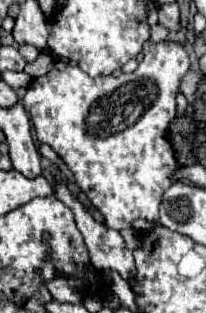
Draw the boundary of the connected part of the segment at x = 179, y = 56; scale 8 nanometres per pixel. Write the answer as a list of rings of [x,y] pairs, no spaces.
[[[147,40],[143,44],[143,62],[137,66],[135,72],[131,74],[119,74],[119,76],[97,76],[97,78],[91,78],[87,76],[79,66],[75,64],[63,64],[63,62],[57,62],[53,66],[53,70],[49,70],[45,76],[39,76],[39,78],[33,78],[33,82],[29,84],[21,104],[23,108],[29,112],[29,116],[33,116],[33,126],[35,126],[35,132],[37,132],[37,140],[41,144],[49,144],[63,160],[65,164],[71,168],[71,172],[75,174],[75,180],[77,180],[77,186],[87,194],[87,198],[91,200],[91,204],[103,214],[105,218],[105,226],[107,228],[113,228],[113,230],[123,230],[123,228],[131,228],[131,222],[137,220],[137,218],[143,218],[143,220],[149,220],[149,222],[155,222],[159,218],[159,204],[161,204],[161,196],[163,192],[171,186],[171,172],[177,168],[177,158],[175,158],[175,152],[169,144],[169,140],[165,140],[165,130],[169,126],[169,122],[173,120],[175,116],[175,96],[179,92],[179,82],[181,78],[185,76],[187,68],[189,68],[189,56],[187,52],[183,50],[181,44],[177,42],[151,42]]]

